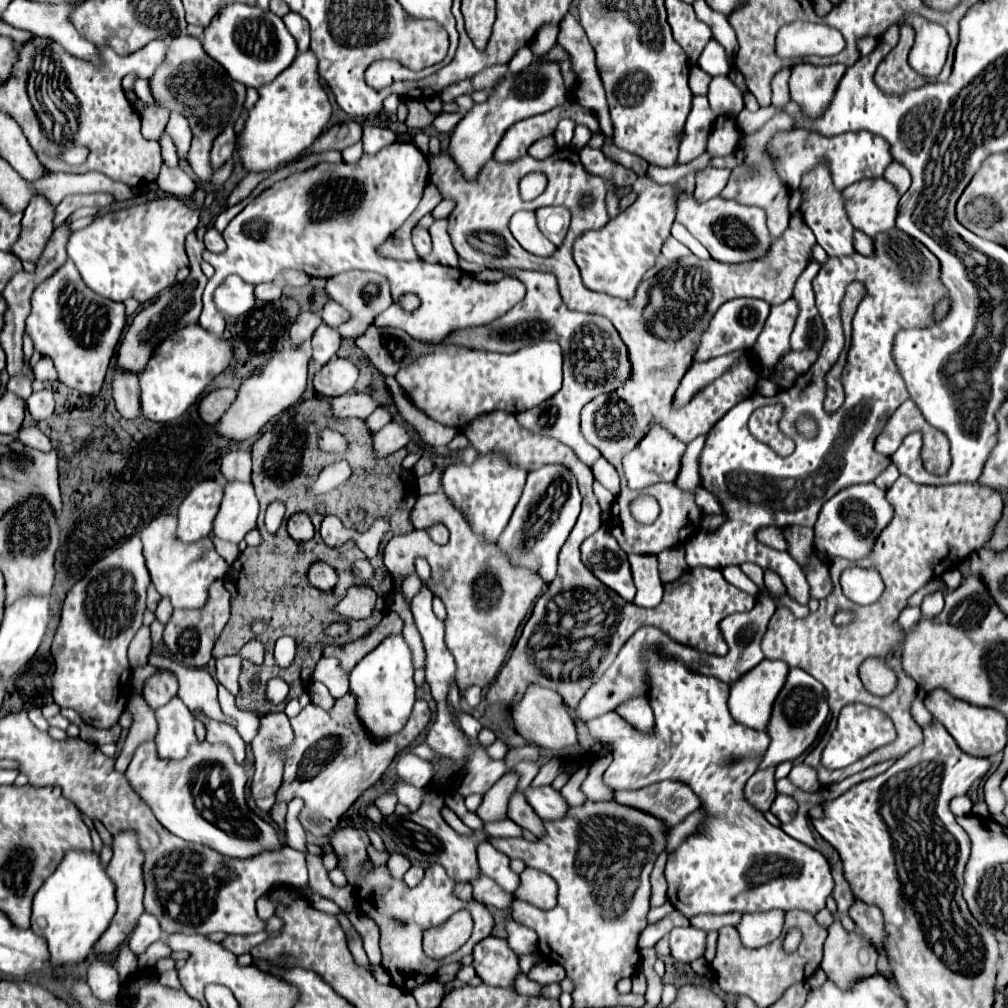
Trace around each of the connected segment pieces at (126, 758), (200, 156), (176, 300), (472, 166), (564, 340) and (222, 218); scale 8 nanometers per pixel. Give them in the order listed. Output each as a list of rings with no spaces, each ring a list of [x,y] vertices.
[[[131,696],[129,704],[127,704],[127,710],[133,714],[133,726],[129,728],[129,734],[127,734],[127,740],[125,740],[125,746],[123,746],[121,754],[117,756],[117,764],[115,766],[121,772],[127,770],[135,748],[141,742],[153,740],[157,736],[157,718],[155,718],[155,712],[149,710],[149,706],[143,702],[141,696]]]
[[[181,34],[171,40],[165,62],[159,66],[157,74],[151,78],[151,92],[155,96],[155,100],[159,102],[159,106],[145,108],[145,114],[141,114],[143,138],[159,140],[159,136],[169,120],[171,110],[185,114],[185,118],[189,120],[191,130],[193,130],[189,164],[201,182],[211,182],[211,178],[215,174],[215,170],[211,166],[211,158],[209,158],[211,144],[227,124],[231,124],[231,126],[235,124],[235,120],[241,112],[241,106],[245,102],[245,86],[241,86],[241,84],[233,82],[233,78],[229,78],[225,68],[203,50],[203,44],[199,38]]]
[[[191,232],[187,236],[185,242],[185,250],[189,256],[189,268],[191,274],[183,284],[173,284],[171,288],[163,290],[149,306],[145,306],[131,322],[129,330],[125,332],[121,344],[119,344],[119,352],[117,352],[117,368],[125,370],[125,372],[133,372],[133,374],[141,374],[147,366],[147,362],[151,360],[151,356],[155,354],[155,348],[167,340],[171,334],[175,334],[179,328],[189,326],[189,324],[197,324],[199,314],[201,314],[201,294],[207,282],[207,276],[201,272],[199,264],[201,264],[201,254],[205,250],[203,242],[199,242],[195,238],[195,232]]]
[[[543,56],[535,58],[529,68],[517,72],[515,76],[507,74],[493,90],[489,96],[489,102],[475,104],[457,124],[457,128],[451,134],[451,144],[449,144],[449,156],[455,158],[455,162],[461,166],[461,172],[467,178],[473,178],[477,170],[493,156],[499,140],[503,138],[503,132],[509,130],[515,122],[543,114],[555,106],[565,104],[569,100],[569,90],[565,88],[563,72],[557,62],[547,62]]]
[[[503,268],[505,276],[517,278],[525,284],[527,294],[505,318],[491,322],[489,326],[461,330],[451,336],[453,342],[471,346],[471,348],[485,348],[497,352],[515,352],[517,348],[535,344],[535,340],[555,340],[563,348],[563,388],[543,404],[517,414],[517,422],[533,432],[549,434],[569,448],[575,450],[579,459],[593,470],[595,480],[599,480],[605,488],[609,488],[615,496],[619,494],[619,476],[615,468],[599,456],[599,450],[585,442],[579,430],[579,412],[591,398],[613,392],[621,382],[629,378],[629,360],[627,348],[621,342],[615,326],[599,314],[585,314],[577,310],[569,310],[559,296],[555,286],[555,276],[549,272],[535,272],[535,270],[517,270],[517,268]]]
[[[251,194],[247,200],[243,200],[243,202],[239,202],[239,204],[235,204],[235,206],[229,206],[225,212],[221,212],[219,216],[217,216],[217,220],[215,220],[215,228],[219,230],[219,232],[223,232],[225,230],[225,226],[245,208],[245,204],[251,200],[251,198],[255,198],[255,194]]]

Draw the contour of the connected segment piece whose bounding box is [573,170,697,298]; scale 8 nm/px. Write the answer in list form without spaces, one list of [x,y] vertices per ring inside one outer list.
[[[697,170],[667,186],[659,186],[647,176],[639,176],[633,184],[633,188],[637,188],[637,200],[617,218],[609,220],[609,224],[601,230],[587,230],[573,242],[573,258],[581,270],[583,284],[589,290],[617,298],[633,298],[637,284],[641,282],[643,274],[655,264],[657,256],[661,254],[661,246],[675,222],[677,194],[693,194],[695,176]]]

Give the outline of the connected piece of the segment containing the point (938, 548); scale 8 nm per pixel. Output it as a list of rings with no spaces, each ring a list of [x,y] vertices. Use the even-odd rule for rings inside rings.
[[[899,476],[895,484],[887,490],[887,500],[895,508],[893,520],[887,524],[887,528],[877,536],[875,546],[867,558],[861,558],[857,562],[845,560],[845,558],[833,558],[829,564],[831,572],[831,582],[833,582],[833,592],[819,600],[819,610],[811,614],[809,618],[795,618],[787,608],[777,608],[773,614],[773,630],[789,630],[789,650],[765,650],[765,638],[763,638],[763,652],[765,658],[769,660],[783,660],[789,666],[797,666],[805,672],[809,672],[813,678],[817,678],[825,690],[827,690],[827,702],[831,708],[831,716],[837,718],[839,710],[845,704],[851,702],[863,702],[869,706],[879,708],[885,712],[893,724],[897,726],[897,740],[893,744],[881,746],[879,750],[871,752],[867,758],[861,758],[859,762],[843,768],[843,770],[829,770],[821,764],[821,750],[823,744],[827,742],[825,738],[819,742],[819,746],[807,754],[805,764],[813,766],[819,774],[821,786],[831,786],[837,784],[873,764],[891,760],[891,758],[901,758],[907,754],[911,748],[923,742],[923,732],[921,726],[911,718],[909,706],[915,698],[917,692],[917,682],[903,670],[901,666],[901,646],[905,640],[905,632],[899,626],[897,618],[903,608],[907,608],[907,600],[921,588],[925,586],[931,578],[941,576],[943,572],[951,570],[957,566],[963,558],[973,554],[975,550],[981,550],[985,544],[985,538],[989,538],[989,530],[993,528],[993,522],[1001,518],[1001,494],[995,490],[989,490],[985,486],[969,484],[969,486],[921,486],[911,482],[907,476]],[[847,566],[865,566],[865,568],[875,568],[883,582],[885,582],[885,592],[881,602],[871,604],[871,606],[857,606],[857,620],[851,626],[835,626],[833,624],[833,614],[837,610],[847,608],[847,598],[841,592],[839,586],[839,576]],[[893,654],[889,664],[897,672],[899,684],[889,696],[873,696],[865,690],[861,678],[859,678],[859,666],[867,656],[887,656]]]

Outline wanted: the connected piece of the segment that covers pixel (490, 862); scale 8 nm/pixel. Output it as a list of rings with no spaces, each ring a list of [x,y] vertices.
[[[479,844],[477,856],[481,872],[491,876],[503,890],[515,892],[519,888],[519,876],[509,868],[509,858],[503,852],[495,850],[491,844]]]

